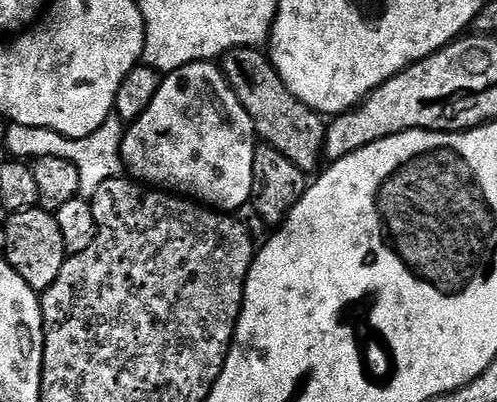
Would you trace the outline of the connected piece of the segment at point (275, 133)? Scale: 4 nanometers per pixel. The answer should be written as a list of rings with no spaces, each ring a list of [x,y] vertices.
[[[260,47],[233,48],[220,57],[219,67],[231,90],[235,90],[243,110],[247,110],[254,133],[260,139],[262,136],[265,139],[262,141],[268,147],[279,150],[283,158],[295,162],[301,172],[316,173],[322,167],[325,154],[326,121],[321,113],[312,112],[306,104],[299,102],[299,98],[291,94],[291,90],[287,90],[283,78],[279,78],[268,55]]]

